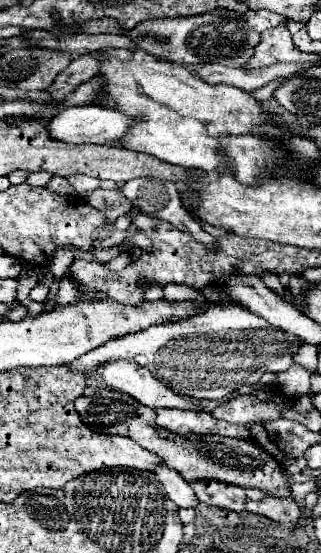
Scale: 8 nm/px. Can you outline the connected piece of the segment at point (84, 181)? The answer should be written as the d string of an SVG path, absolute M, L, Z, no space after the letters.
M80 174L70 176L70 178L68 178L68 182L74 186L74 190L76 190L76 194L78 194L78 196L86 196L88 192L92 192L94 188L98 188L98 186L100 186L100 180L90 178L90 176L80 176Z

